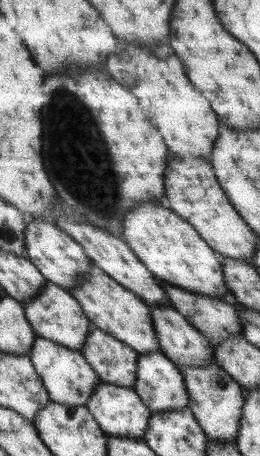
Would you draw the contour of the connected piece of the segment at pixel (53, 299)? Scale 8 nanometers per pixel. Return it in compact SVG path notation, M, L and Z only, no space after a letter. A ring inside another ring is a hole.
M45 281L41 291L36 296L31 297L31 300L23 307L23 311L35 336L44 338L44 340L51 340L70 350L78 352L82 350L91 324L84 316L79 302L69 291L65 291L51 282Z

